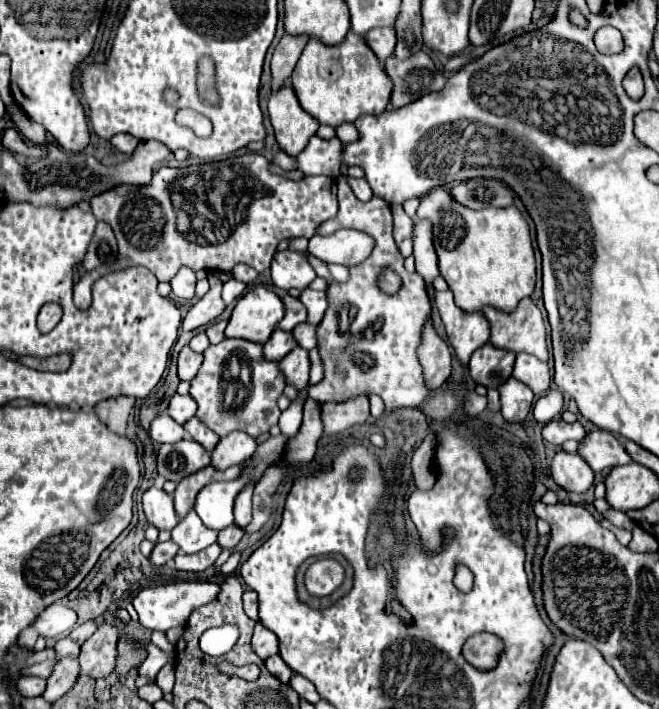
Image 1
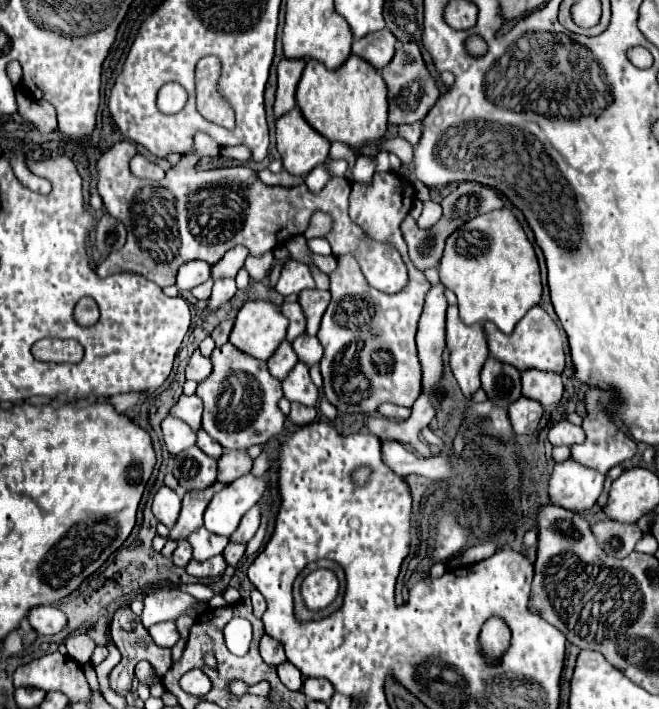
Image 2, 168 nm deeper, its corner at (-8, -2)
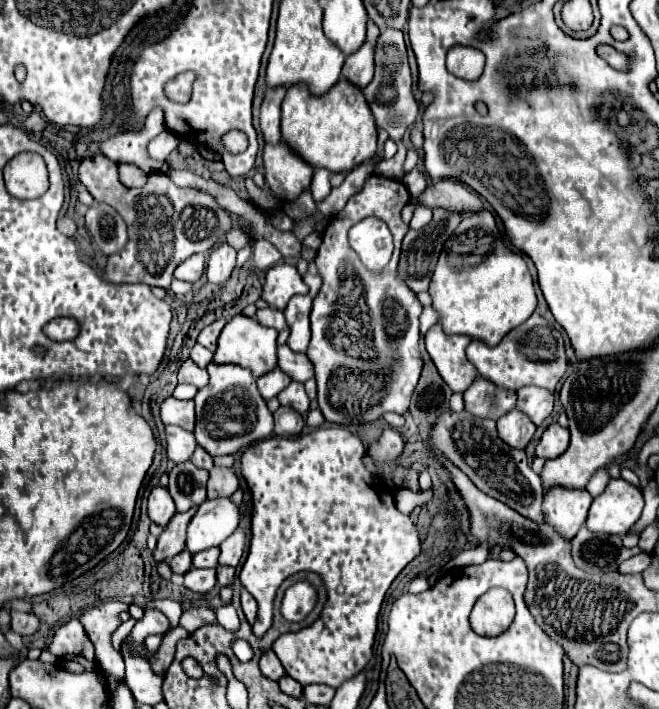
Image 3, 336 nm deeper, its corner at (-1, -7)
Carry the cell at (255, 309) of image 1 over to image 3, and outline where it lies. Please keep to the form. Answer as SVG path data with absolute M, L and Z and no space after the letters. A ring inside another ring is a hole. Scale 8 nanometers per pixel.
M238 314L222 330L222 334L218 338L218 348L214 352L214 362L216 364L240 364L242 368L252 370L254 378L260 378L278 366L276 336L278 336L278 332L274 328L260 326L254 318Z

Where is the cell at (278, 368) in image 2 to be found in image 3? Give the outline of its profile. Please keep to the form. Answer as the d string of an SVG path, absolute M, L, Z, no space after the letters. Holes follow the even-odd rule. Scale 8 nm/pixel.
M280 368L268 372L268 376L264 378L258 378L258 390L260 390L260 396L268 402L270 398L278 396L286 386L290 384L288 376L284 376L284 372L280 372Z

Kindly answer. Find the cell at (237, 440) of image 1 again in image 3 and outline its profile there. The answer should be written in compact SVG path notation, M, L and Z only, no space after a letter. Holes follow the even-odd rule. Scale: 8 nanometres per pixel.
M212 468L208 482L208 498L232 496L238 490L238 478L232 468Z

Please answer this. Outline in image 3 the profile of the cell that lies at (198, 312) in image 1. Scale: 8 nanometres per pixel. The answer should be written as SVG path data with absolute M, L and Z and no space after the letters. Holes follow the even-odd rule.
M224 242L208 256L208 268L206 268L208 282L222 284L224 280L228 280L234 266L236 266L236 250Z

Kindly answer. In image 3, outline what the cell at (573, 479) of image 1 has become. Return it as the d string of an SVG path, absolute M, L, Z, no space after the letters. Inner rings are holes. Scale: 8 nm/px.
M550 488L544 494L542 504L544 522L550 524L562 538L570 540L584 524L590 504L592 496L586 490Z

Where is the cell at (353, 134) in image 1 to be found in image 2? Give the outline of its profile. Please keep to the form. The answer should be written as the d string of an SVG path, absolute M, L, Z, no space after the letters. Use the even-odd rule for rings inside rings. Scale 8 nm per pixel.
M395 137L395 139L379 139L379 141L377 141L377 147L379 147L381 151L391 151L391 153L395 153L395 155L401 159L403 165L411 163L411 151L413 151L413 147L411 147L405 139L401 139L401 137Z

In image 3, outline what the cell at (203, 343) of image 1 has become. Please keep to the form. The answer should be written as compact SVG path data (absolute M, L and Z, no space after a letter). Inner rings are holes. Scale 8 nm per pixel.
M196 344L196 346L192 348L192 352L190 352L190 358L194 360L196 366L206 368L206 366L212 362L212 352L210 352L208 348L204 348L202 344Z

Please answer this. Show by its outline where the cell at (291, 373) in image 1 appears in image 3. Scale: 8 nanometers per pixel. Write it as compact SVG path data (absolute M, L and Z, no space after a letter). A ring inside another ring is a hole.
M290 382L288 388L284 388L280 394L278 394L278 400L282 406L290 406L294 408L296 412L300 412L302 416L308 412L308 406L310 406L310 400L304 392L304 384L296 384L296 382Z

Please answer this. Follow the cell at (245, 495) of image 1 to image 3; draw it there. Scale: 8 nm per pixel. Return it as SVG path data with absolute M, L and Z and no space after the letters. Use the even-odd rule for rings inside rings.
M238 528L228 540L224 540L224 544L220 546L220 564L222 566L238 566L240 556L244 552L244 532Z

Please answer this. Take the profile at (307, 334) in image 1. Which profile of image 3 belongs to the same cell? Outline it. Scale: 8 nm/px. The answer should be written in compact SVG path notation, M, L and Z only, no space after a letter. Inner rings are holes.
M286 344L278 348L278 368L296 382L306 382L306 380L314 378L314 368L312 368L312 362L308 360L308 356L292 352Z

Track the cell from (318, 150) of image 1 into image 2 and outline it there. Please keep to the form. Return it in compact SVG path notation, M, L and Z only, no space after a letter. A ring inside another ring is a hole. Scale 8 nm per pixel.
M323 163L323 165L317 165L313 171L309 171L309 175L305 177L305 183L307 187L311 187L311 191L321 191L329 179L331 179L331 173L327 171L327 165Z

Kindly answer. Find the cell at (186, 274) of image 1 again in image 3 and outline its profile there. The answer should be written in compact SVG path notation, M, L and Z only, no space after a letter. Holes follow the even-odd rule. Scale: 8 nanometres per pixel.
M194 254L190 258L186 258L176 270L174 270L174 278L184 280L184 282L198 282L204 274L204 264L206 264L206 256L204 254Z

